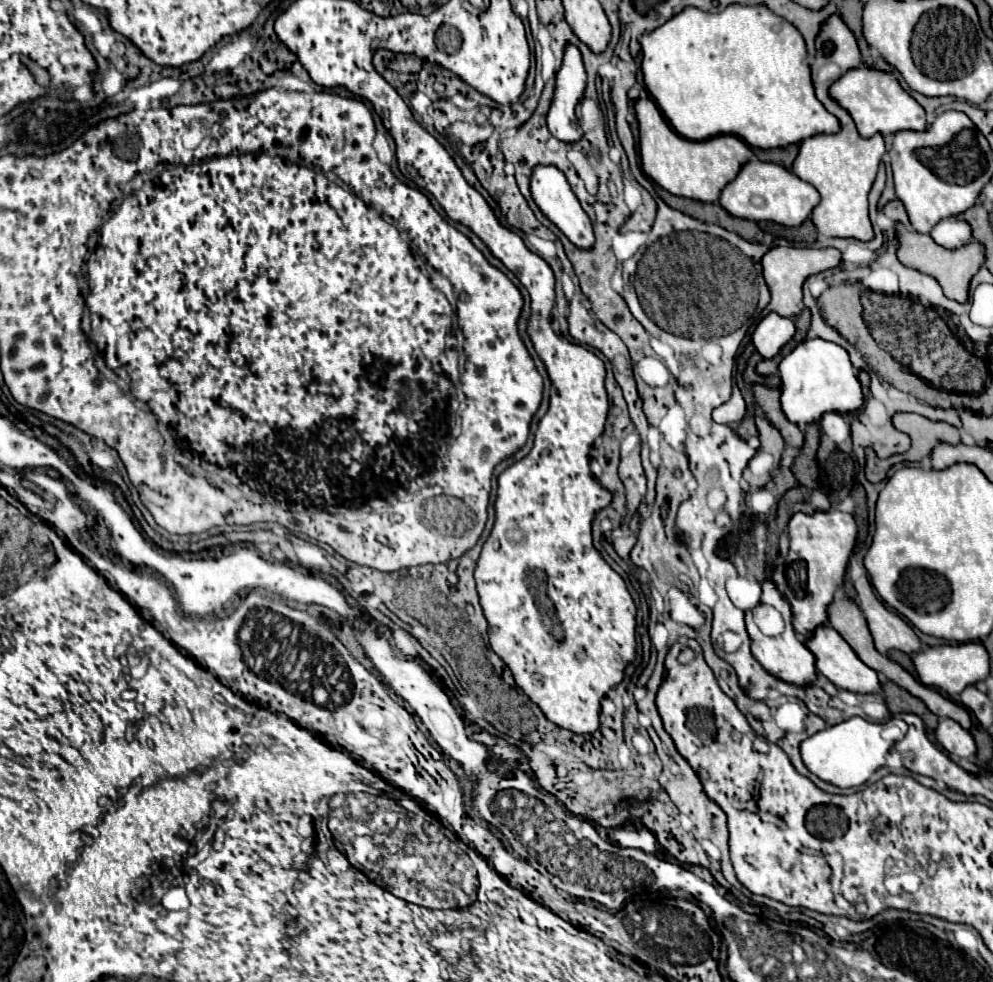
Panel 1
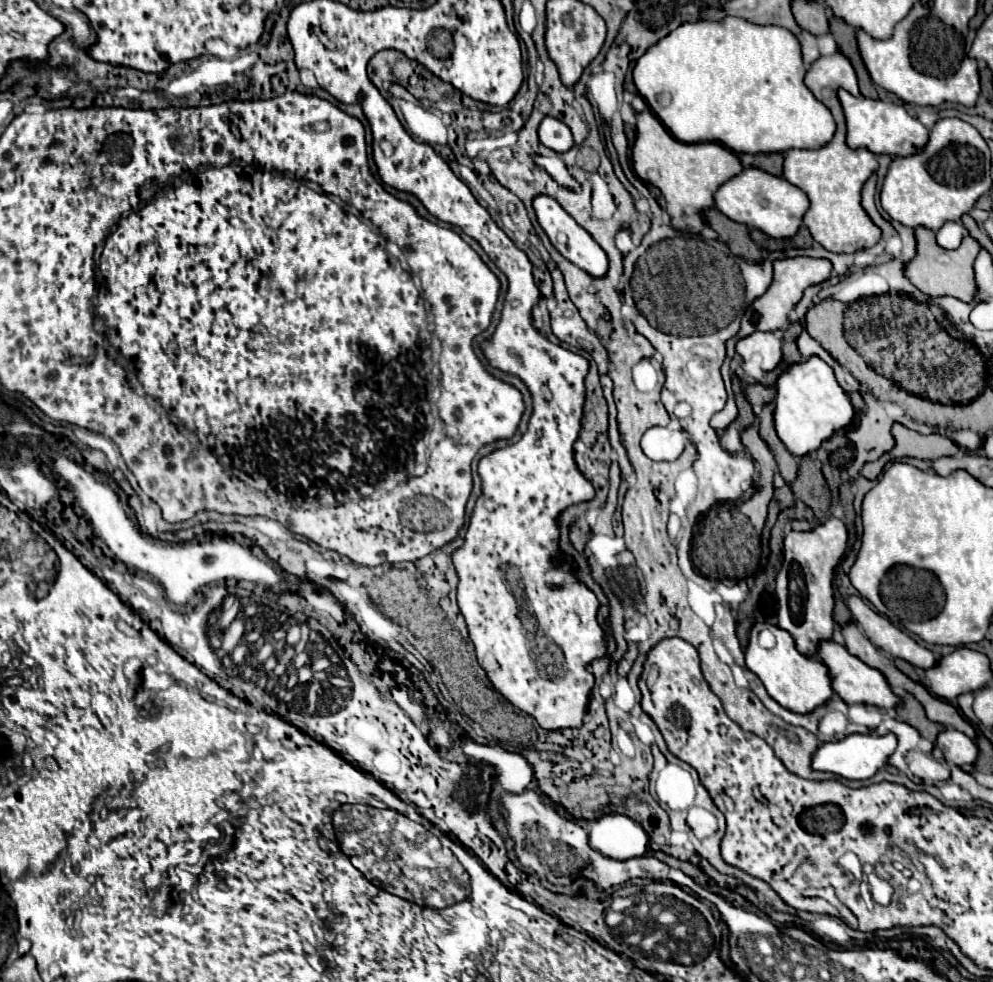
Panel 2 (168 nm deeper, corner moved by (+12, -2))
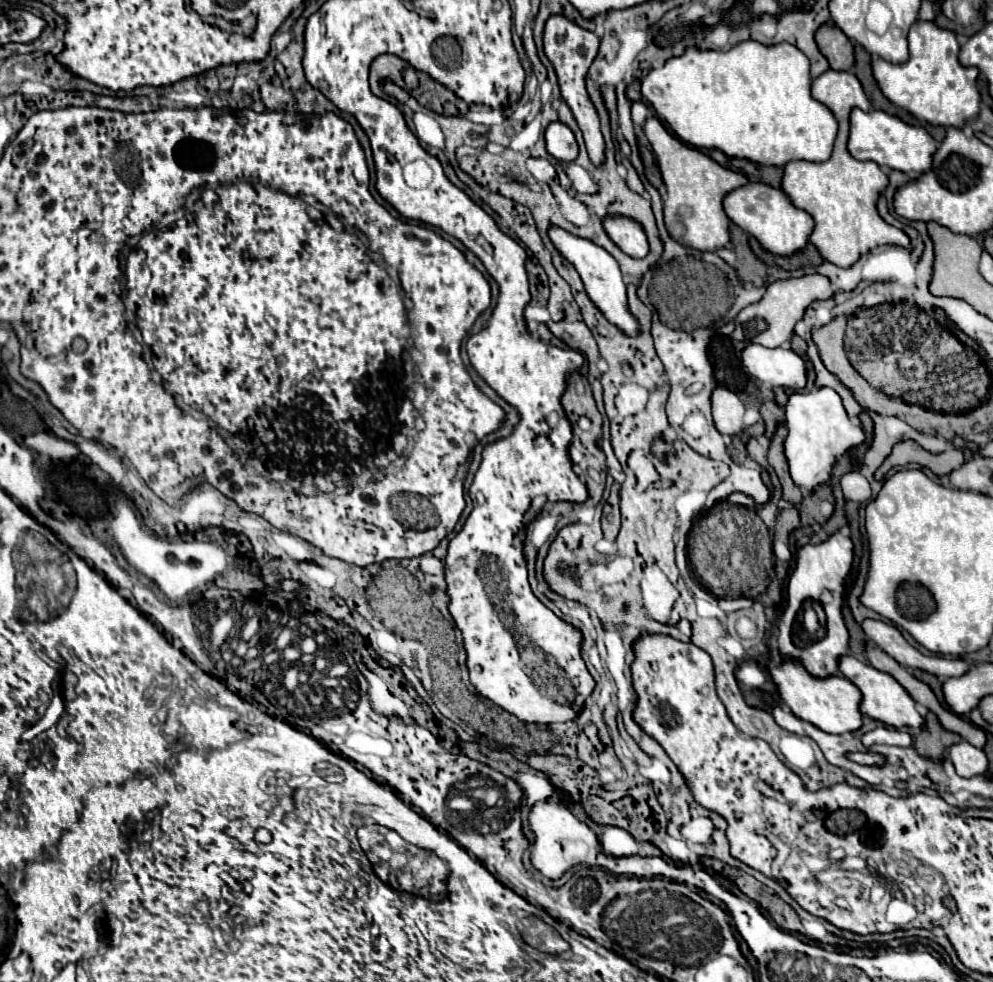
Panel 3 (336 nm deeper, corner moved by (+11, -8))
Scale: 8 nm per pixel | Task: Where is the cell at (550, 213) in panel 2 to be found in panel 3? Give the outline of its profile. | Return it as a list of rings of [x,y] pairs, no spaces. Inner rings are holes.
[[[552,227],[550,229],[550,239],[552,243],[558,247],[558,251],[576,267],[576,271],[582,277],[582,283],[586,287],[586,293],[590,297],[590,301],[600,309],[600,313],[612,323],[616,325],[620,331],[624,331],[628,337],[636,337],[640,333],[640,325],[638,319],[628,311],[628,297],[626,297],[626,283],[622,279],[620,267],[616,263],[616,259],[602,247],[594,245],[588,239],[576,237],[560,227]]]

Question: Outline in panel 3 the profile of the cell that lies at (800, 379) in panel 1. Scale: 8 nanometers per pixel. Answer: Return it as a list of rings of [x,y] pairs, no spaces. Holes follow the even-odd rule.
[[[828,387],[812,389],[812,393],[794,393],[786,405],[786,427],[788,437],[784,449],[790,475],[804,493],[812,493],[818,485],[826,483],[836,459],[866,439],[864,431],[850,423],[840,395]]]

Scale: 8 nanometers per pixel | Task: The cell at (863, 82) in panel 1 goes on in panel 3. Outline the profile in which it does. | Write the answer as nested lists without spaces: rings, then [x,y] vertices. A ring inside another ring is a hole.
[[[854,109],[850,115],[848,151],[858,161],[874,161],[880,167],[890,167],[902,173],[922,175],[924,171],[928,171],[928,167],[932,167],[932,155],[936,153],[936,141],[922,127],[912,127],[884,111],[864,113],[860,109]]]

